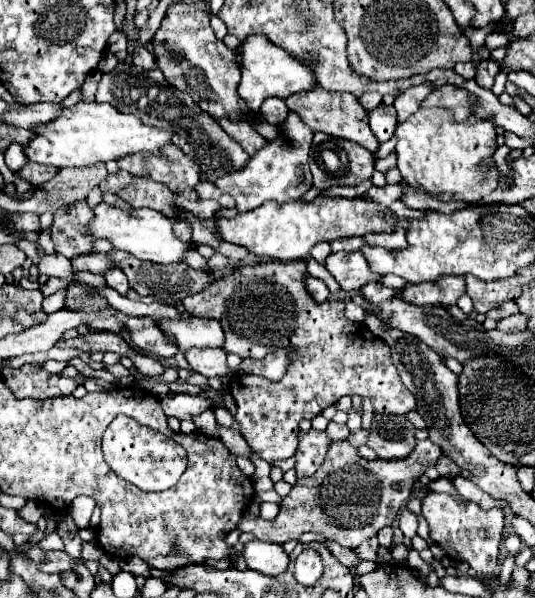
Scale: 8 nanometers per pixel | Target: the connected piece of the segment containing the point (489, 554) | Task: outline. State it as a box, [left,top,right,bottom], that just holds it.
[422,492,504,576]

